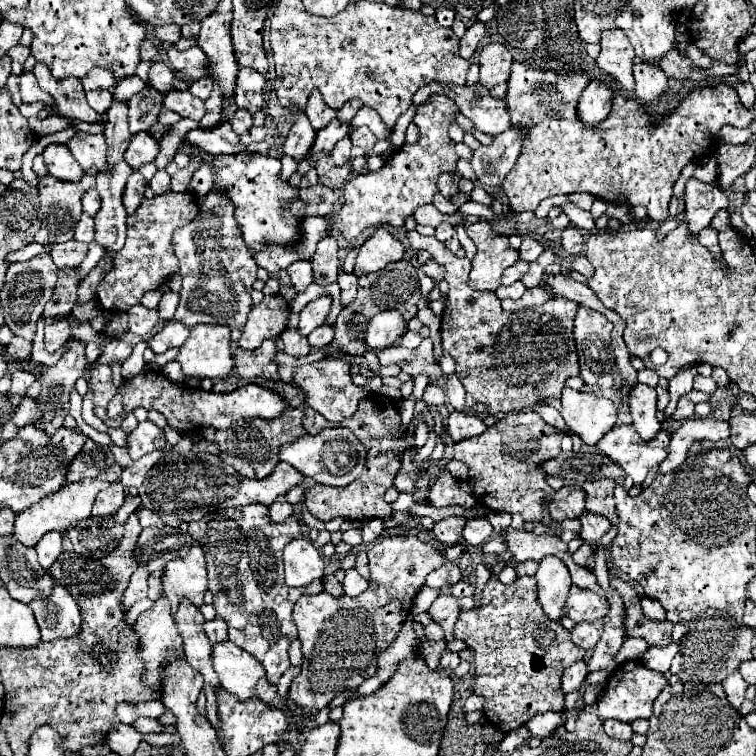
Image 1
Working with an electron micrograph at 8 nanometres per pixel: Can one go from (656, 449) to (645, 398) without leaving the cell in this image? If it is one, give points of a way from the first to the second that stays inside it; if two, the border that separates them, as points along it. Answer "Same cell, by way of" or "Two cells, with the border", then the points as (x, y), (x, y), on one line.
Two cells, with the border (632, 425), (638, 437), (641, 437), (641, 440), (645, 442), (654, 440), (664, 427)

